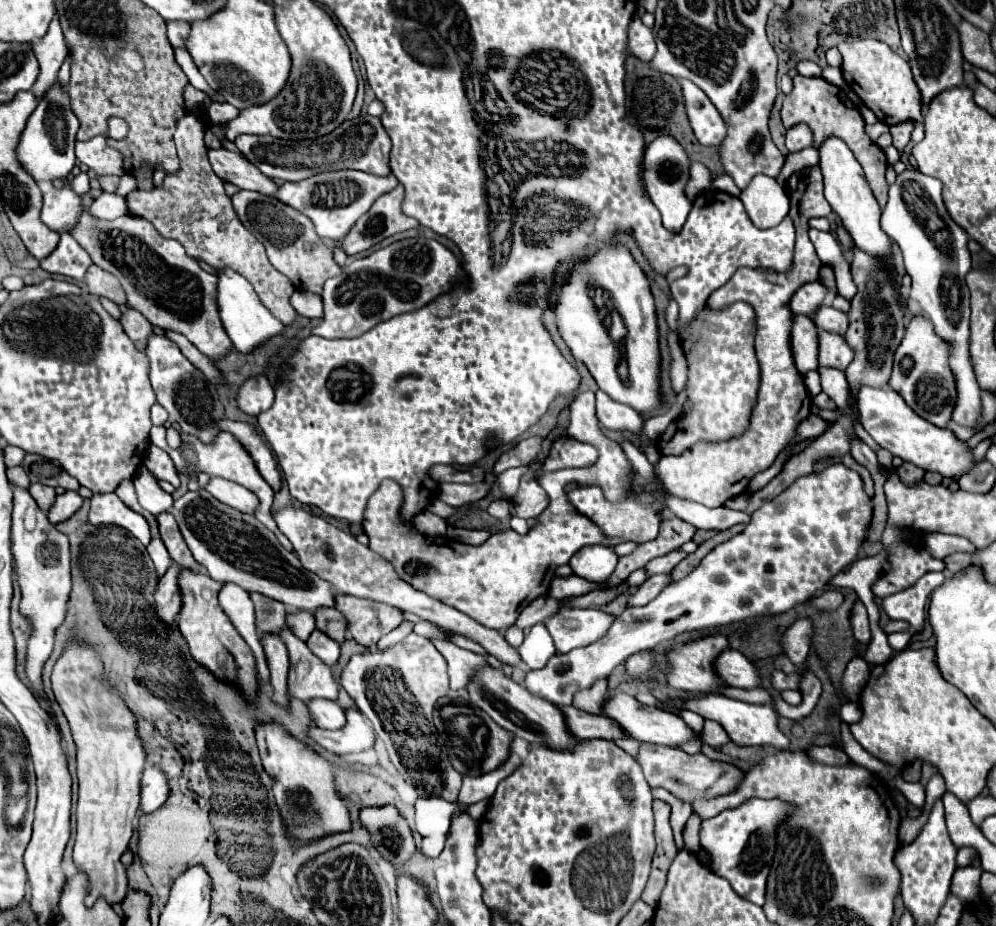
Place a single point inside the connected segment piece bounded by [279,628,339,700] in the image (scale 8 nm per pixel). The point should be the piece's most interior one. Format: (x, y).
(309, 678)

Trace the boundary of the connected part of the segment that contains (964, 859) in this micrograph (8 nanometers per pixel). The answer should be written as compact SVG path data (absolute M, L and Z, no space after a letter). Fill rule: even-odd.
M959 848L959 852L957 852L957 868L971 866L971 862L975 858L979 858L979 854L977 854L975 848Z

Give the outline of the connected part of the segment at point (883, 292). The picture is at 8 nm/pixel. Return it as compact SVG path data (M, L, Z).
M855 248L851 274L857 284L857 296L851 302L849 330L845 334L845 340L853 348L855 358L847 366L845 376L855 396L859 386L865 384L875 388L887 386L887 378L891 376L891 366L893 366L893 354L903 340L905 324L903 324L903 308L895 304L895 288L891 288L893 286L889 284L891 278L887 278L889 272L883 268L883 264L877 258Z

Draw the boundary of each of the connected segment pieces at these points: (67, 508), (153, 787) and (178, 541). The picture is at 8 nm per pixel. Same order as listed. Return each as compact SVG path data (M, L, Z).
M65 492L65 494L59 494L55 498L55 504L49 508L47 516L49 516L49 522L51 524L59 524L67 518L71 518L79 506L83 504L83 498L77 494L77 492Z
M147 766L141 776L141 798L139 798L141 814L155 812L159 804L167 800L167 794L169 794L169 784L163 772L157 766Z
M161 512L161 514L157 514L157 522L159 522L161 538L163 538L167 550L171 552L171 558L173 558L177 564L185 566L185 568L201 570L199 564L193 560L193 556L191 556L191 552L189 552L189 548L187 548L187 544L185 544L185 540L183 540L183 536L181 536L181 532L179 532L179 528L177 528L175 518L173 518L169 512Z

